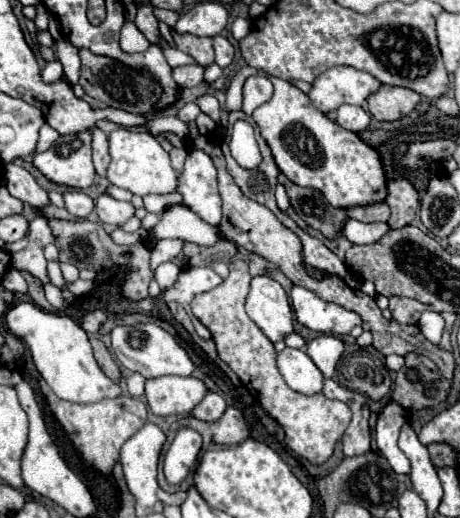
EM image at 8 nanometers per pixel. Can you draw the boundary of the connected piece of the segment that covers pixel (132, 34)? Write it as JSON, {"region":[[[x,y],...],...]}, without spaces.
{"region":[[[126,21],[122,27],[122,35],[120,35],[120,47],[126,53],[138,53],[138,51],[146,51],[150,47],[150,41],[138,31],[136,23]]]}

